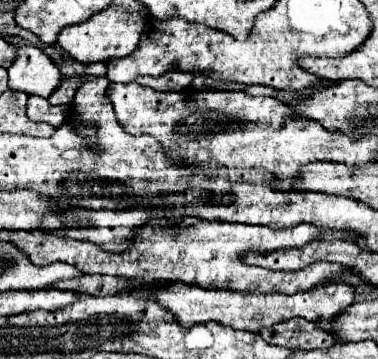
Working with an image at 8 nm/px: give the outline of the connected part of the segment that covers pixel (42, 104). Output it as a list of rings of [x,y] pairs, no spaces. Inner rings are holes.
[[[29,95],[27,115],[33,121],[45,121],[45,123],[51,123],[53,127],[59,127],[67,119],[67,113],[69,113],[69,107],[63,107],[63,105],[53,107],[53,105],[49,105],[47,99],[37,97],[37,95]]]

